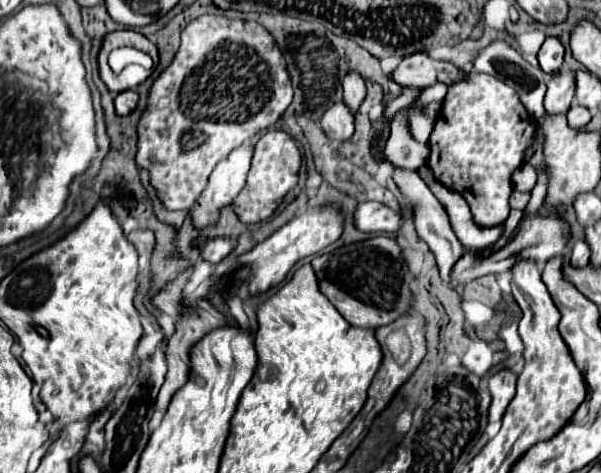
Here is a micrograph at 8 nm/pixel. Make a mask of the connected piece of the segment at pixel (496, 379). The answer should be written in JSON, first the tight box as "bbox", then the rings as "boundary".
{"bbox":[489,370,517,428],"boundary":[[[501,370],[489,378],[489,392],[491,392],[489,428],[499,426],[509,402],[515,396],[515,382],[517,382],[517,376],[511,370]]]}

